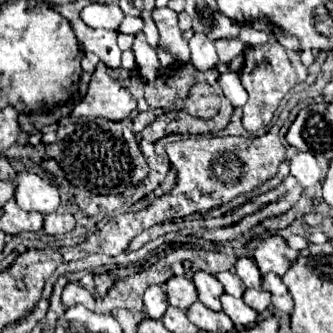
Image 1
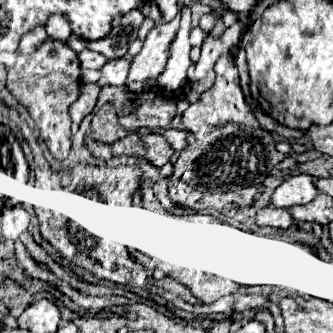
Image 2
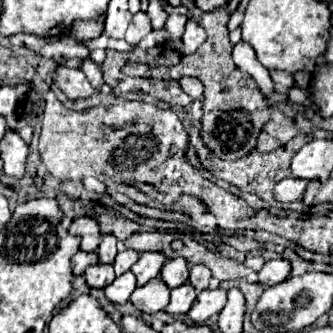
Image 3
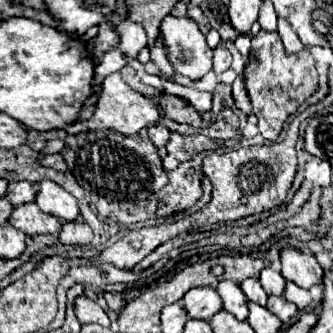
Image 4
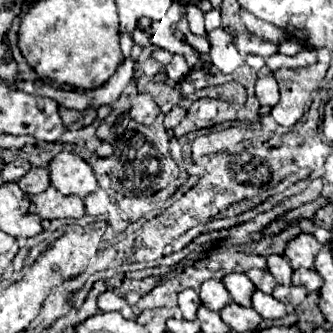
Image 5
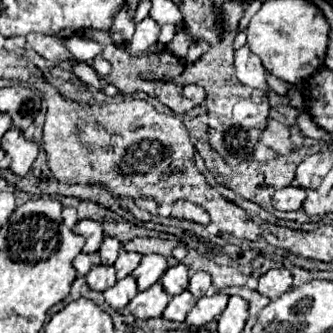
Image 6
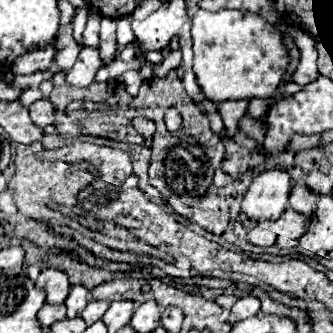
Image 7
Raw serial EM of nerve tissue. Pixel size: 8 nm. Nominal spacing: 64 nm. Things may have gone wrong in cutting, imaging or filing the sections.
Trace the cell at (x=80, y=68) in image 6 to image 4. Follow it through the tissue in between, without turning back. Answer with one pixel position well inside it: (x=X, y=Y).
(x=241, y=100)

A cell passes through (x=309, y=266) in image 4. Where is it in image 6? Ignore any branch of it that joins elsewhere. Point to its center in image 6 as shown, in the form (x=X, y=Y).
(x=91, y=230)

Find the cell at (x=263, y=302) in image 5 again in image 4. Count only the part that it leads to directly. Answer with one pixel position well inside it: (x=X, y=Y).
(x=261, y=321)

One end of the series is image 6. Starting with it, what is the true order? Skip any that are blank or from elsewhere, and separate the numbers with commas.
6, 3, 7, 5, 1, 2, 4

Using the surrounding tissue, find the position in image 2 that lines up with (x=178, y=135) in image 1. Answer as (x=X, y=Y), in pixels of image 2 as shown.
(x=136, y=150)

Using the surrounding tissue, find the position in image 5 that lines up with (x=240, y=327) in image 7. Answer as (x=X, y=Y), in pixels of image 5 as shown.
(x=119, y=319)

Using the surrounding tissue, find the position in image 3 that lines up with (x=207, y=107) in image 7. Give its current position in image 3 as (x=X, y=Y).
(x=261, y=79)

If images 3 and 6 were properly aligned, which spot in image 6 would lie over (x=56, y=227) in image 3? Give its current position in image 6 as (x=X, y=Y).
(x=54, y=233)

